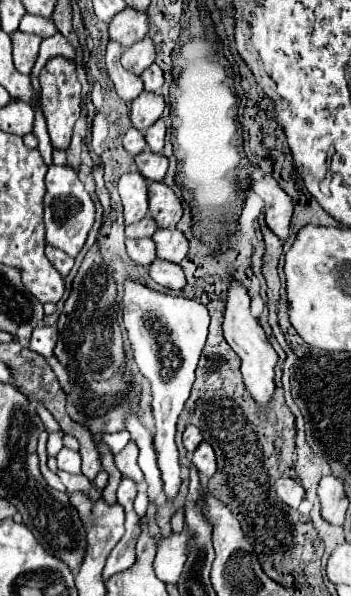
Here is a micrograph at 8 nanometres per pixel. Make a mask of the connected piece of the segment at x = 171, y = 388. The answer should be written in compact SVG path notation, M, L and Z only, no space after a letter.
M133 279L123 281L123 297L119 307L123 313L123 327L131 343L133 359L141 375L151 383L151 395L153 395L151 407L155 417L153 445L157 453L157 465L161 471L165 497L173 501L181 487L181 465L173 441L175 423L179 413L183 411L185 401L189 399L189 391L195 381L195 367L207 339L209 313L195 299L159 293Z

